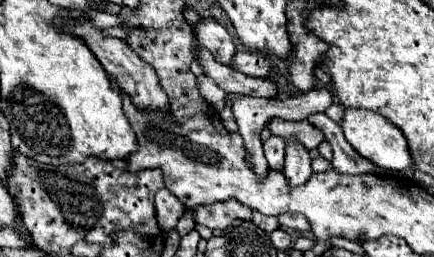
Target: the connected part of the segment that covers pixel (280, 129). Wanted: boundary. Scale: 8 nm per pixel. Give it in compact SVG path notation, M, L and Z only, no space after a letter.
M271 119L269 127L267 127L273 135L289 141L289 139L297 139L301 145L305 145L307 149L317 147L325 137L323 133L313 127L309 121L297 121L297 123L285 123L285 119Z

